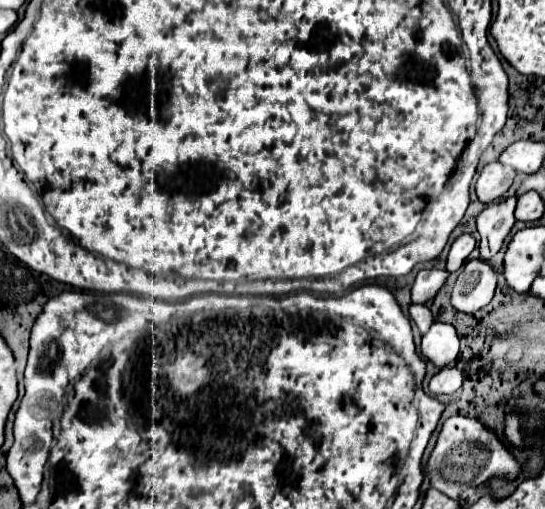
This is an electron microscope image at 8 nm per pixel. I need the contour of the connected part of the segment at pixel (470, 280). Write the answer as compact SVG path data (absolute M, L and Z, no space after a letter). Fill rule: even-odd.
M473 259L463 267L455 281L451 291L451 305L463 313L475 313L491 301L495 285L497 277L491 267L481 259Z

